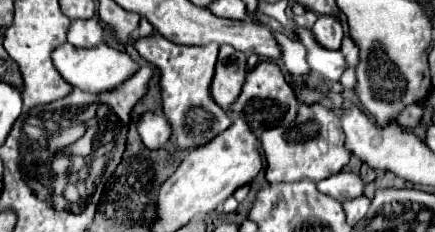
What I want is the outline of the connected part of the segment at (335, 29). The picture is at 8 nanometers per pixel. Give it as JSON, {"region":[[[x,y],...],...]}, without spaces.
{"region":[[[319,16],[319,20],[311,28],[315,40],[327,50],[339,50],[343,28],[337,16]]]}

